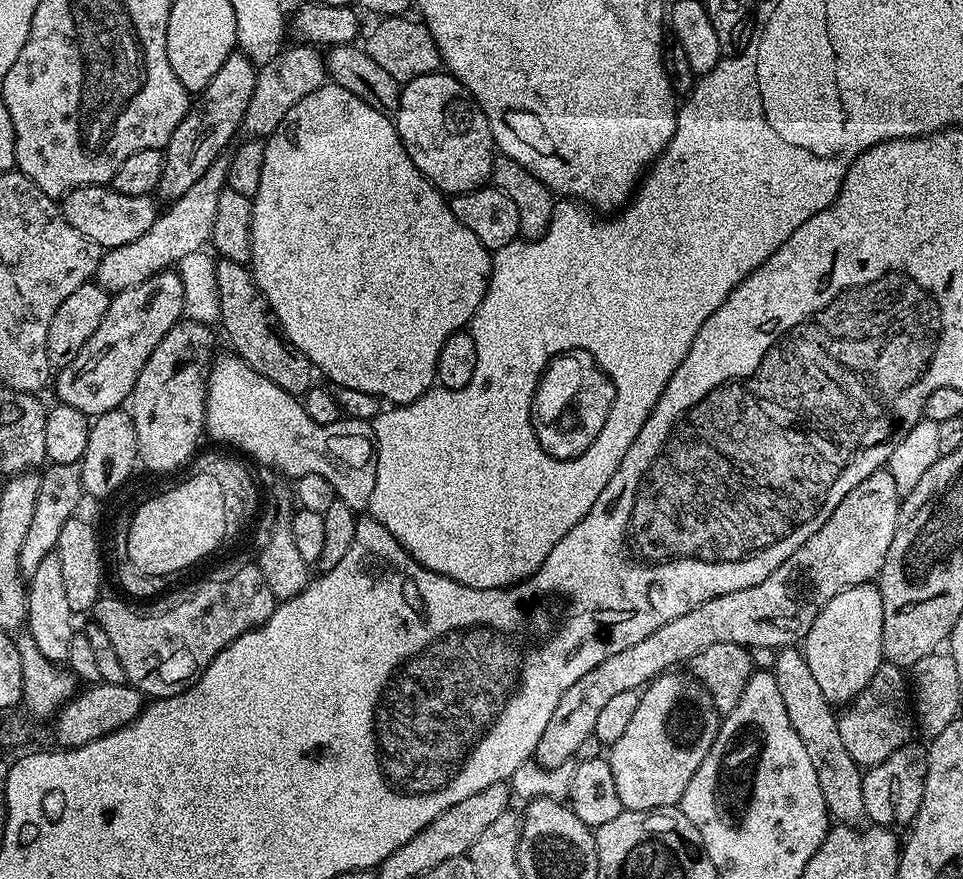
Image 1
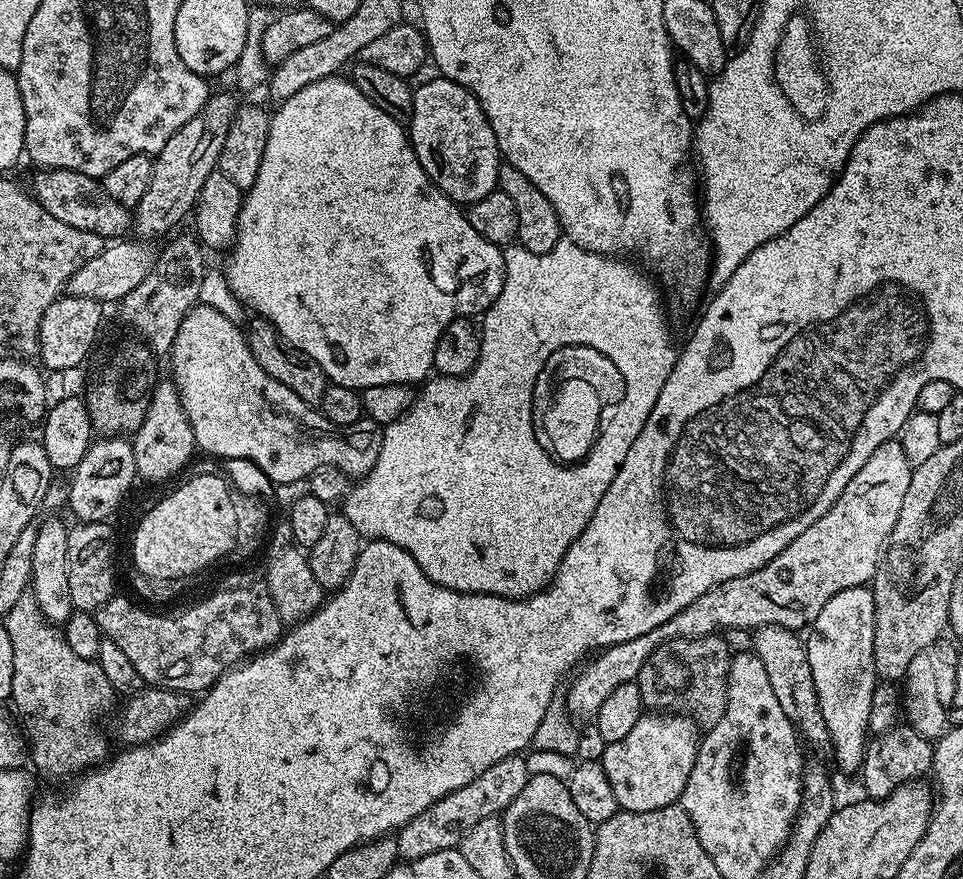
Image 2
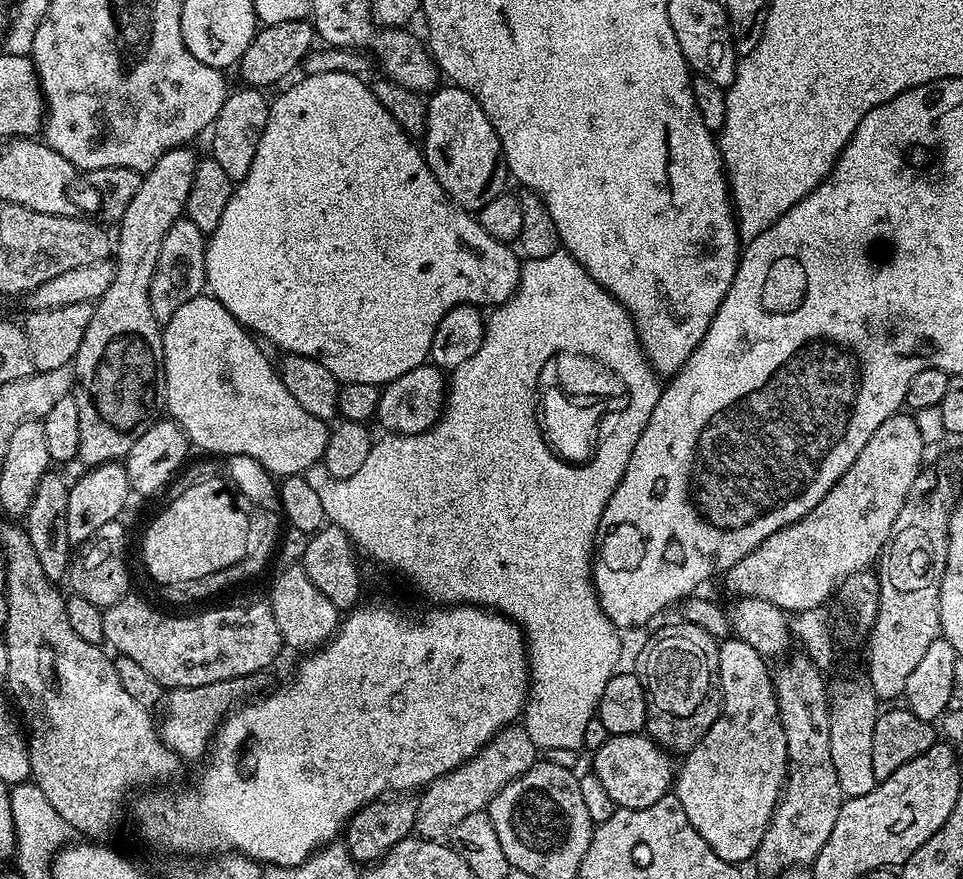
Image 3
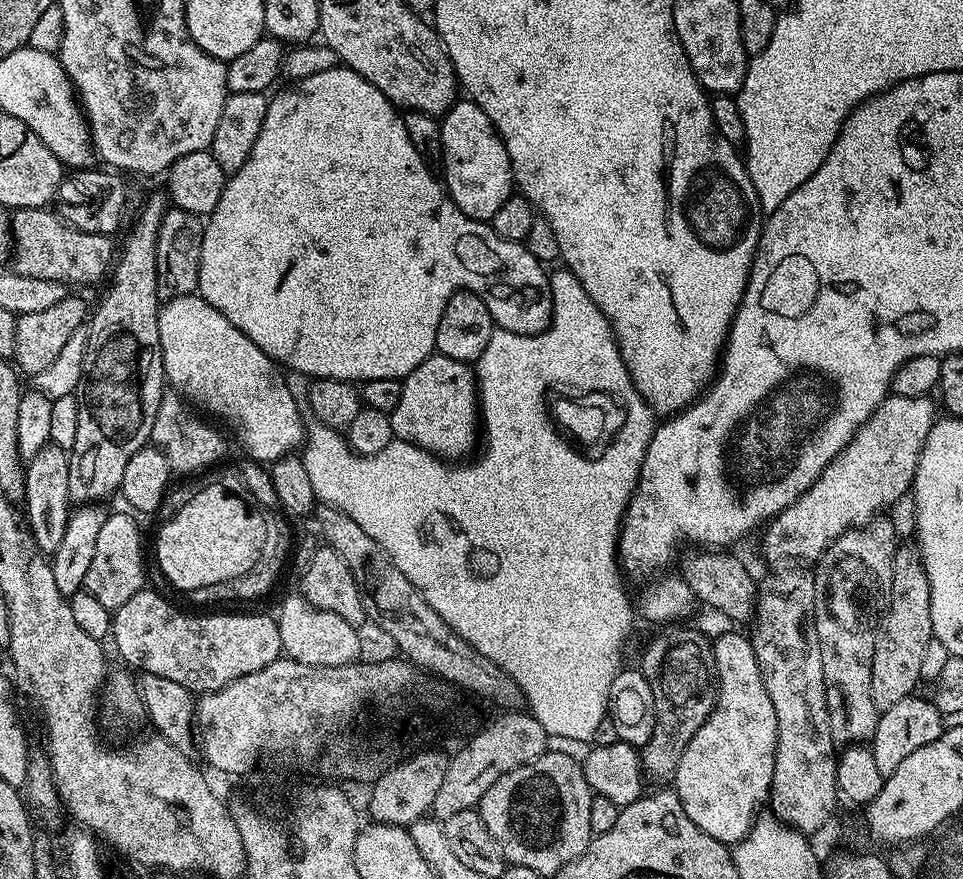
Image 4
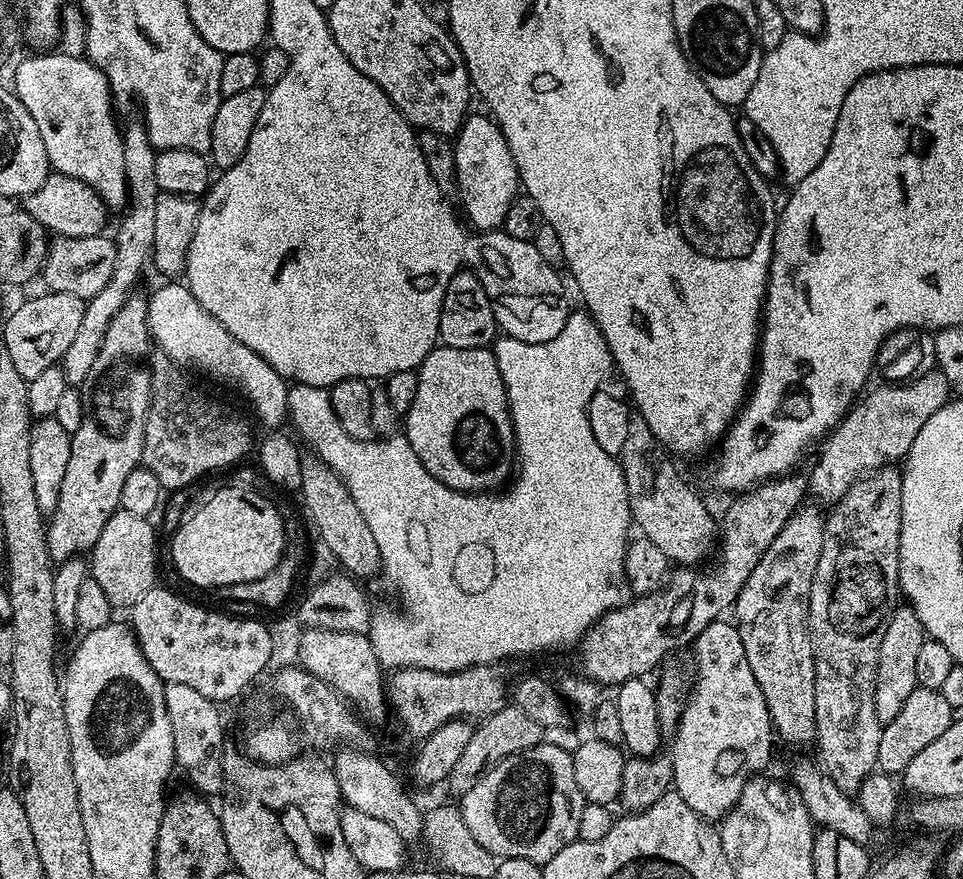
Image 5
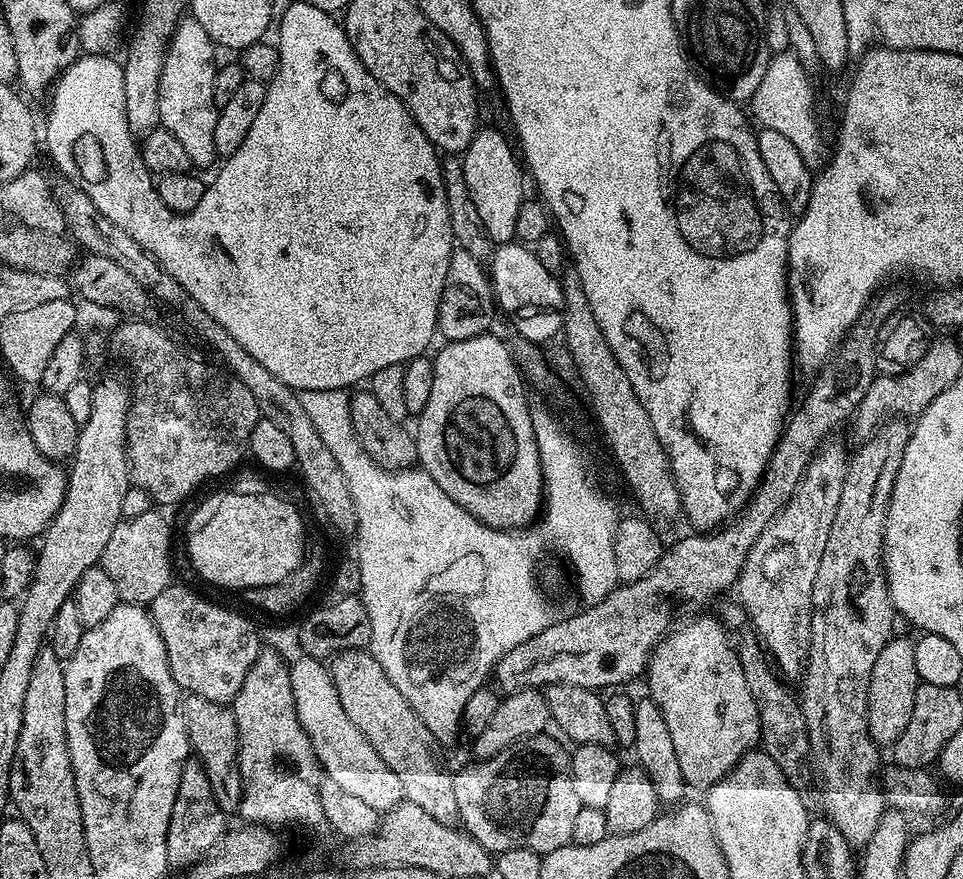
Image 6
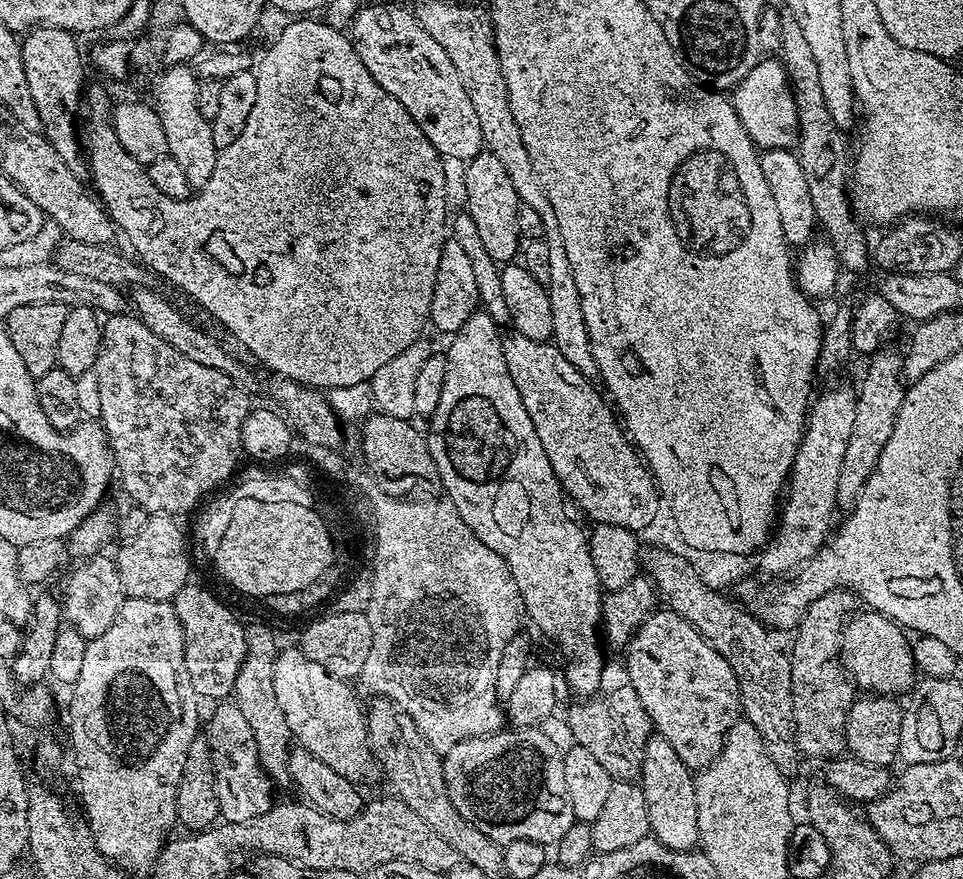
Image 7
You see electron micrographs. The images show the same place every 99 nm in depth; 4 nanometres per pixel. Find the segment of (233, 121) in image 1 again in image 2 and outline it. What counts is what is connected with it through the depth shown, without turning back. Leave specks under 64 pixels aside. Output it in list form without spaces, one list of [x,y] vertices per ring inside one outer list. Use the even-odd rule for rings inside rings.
[[[213,91],[208,101],[162,146],[160,152],[155,153],[150,174],[150,186],[146,186],[146,194],[142,194],[142,202],[138,202],[134,209],[134,232],[141,241],[155,241],[155,236],[171,233],[188,214],[195,209],[196,199],[206,183],[206,178],[217,171],[222,154],[222,142],[226,142],[226,133],[230,130],[230,122],[238,101],[228,92]]]

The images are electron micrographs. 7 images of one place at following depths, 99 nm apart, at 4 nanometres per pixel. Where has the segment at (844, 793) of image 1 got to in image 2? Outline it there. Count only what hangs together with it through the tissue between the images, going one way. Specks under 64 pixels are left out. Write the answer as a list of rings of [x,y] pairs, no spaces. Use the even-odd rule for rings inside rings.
[[[767,624],[764,628],[755,629],[752,636],[753,651],[762,662],[766,675],[770,677],[770,686],[782,706],[782,714],[786,714],[786,718],[790,718],[790,722],[796,725],[796,731],[806,741],[807,747],[809,744],[810,747],[827,753],[832,746],[830,730],[826,730],[826,721],[822,718],[822,710],[818,704],[818,694],[814,690],[814,674],[810,670],[805,641],[801,637],[799,640],[796,637],[799,635],[793,629],[777,624]]]

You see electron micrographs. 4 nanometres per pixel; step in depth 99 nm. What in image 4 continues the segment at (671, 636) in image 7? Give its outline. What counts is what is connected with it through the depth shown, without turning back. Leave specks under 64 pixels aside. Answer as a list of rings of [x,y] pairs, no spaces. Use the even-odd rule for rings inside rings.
[[[724,632],[712,640],[712,663],[716,670],[716,705],[706,718],[706,722],[690,738],[690,746],[686,746],[686,754],[678,762],[674,790],[686,810],[690,814],[690,822],[698,826],[698,830],[706,830],[710,838],[718,838],[718,842],[734,846],[752,829],[760,803],[769,799],[774,778],[774,762],[778,746],[778,718],[774,718],[774,705],[770,703],[770,694],[766,694],[766,686],[762,682],[762,674],[758,670],[758,658],[752,649],[751,639],[740,632]]]

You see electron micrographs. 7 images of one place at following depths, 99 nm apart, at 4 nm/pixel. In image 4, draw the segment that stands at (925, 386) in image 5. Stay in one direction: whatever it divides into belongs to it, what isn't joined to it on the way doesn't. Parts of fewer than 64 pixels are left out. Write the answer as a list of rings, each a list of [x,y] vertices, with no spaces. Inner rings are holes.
[[[889,394],[830,466],[822,470],[814,486],[767,521],[763,529],[765,558],[788,560],[784,562],[819,561],[842,534],[851,528],[863,528],[877,519],[883,508],[907,497],[920,452],[938,414],[930,401],[928,396],[902,398]]]

